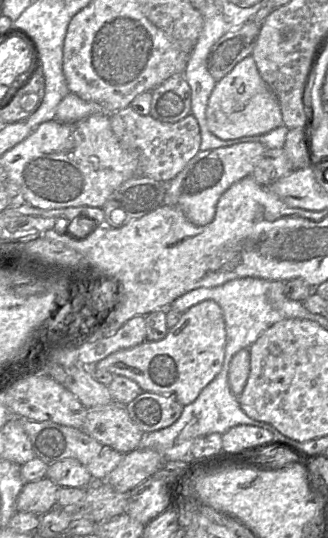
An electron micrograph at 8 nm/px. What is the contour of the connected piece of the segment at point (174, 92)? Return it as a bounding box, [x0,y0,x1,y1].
[150,74,191,123]

